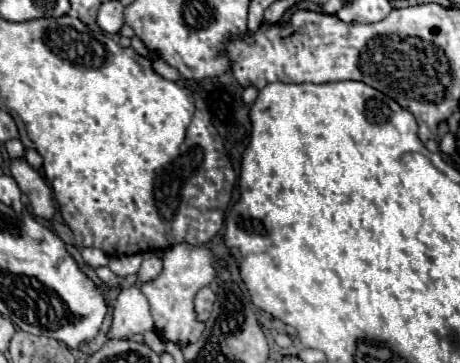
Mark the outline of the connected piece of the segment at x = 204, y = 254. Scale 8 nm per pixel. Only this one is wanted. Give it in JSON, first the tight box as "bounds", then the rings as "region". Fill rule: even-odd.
{"bounds":[141,244,215,346],"region":[[[175,244],[167,248],[167,254],[163,256],[163,270],[161,274],[151,280],[141,284],[141,292],[149,300],[153,320],[157,324],[157,330],[163,334],[165,340],[171,340],[179,346],[185,346],[189,342],[195,342],[201,332],[203,324],[195,320],[195,310],[193,310],[193,298],[197,290],[203,286],[209,286],[215,278],[215,256],[205,248],[205,246],[189,246],[189,244]],[[159,322],[163,328],[159,328]]]}

